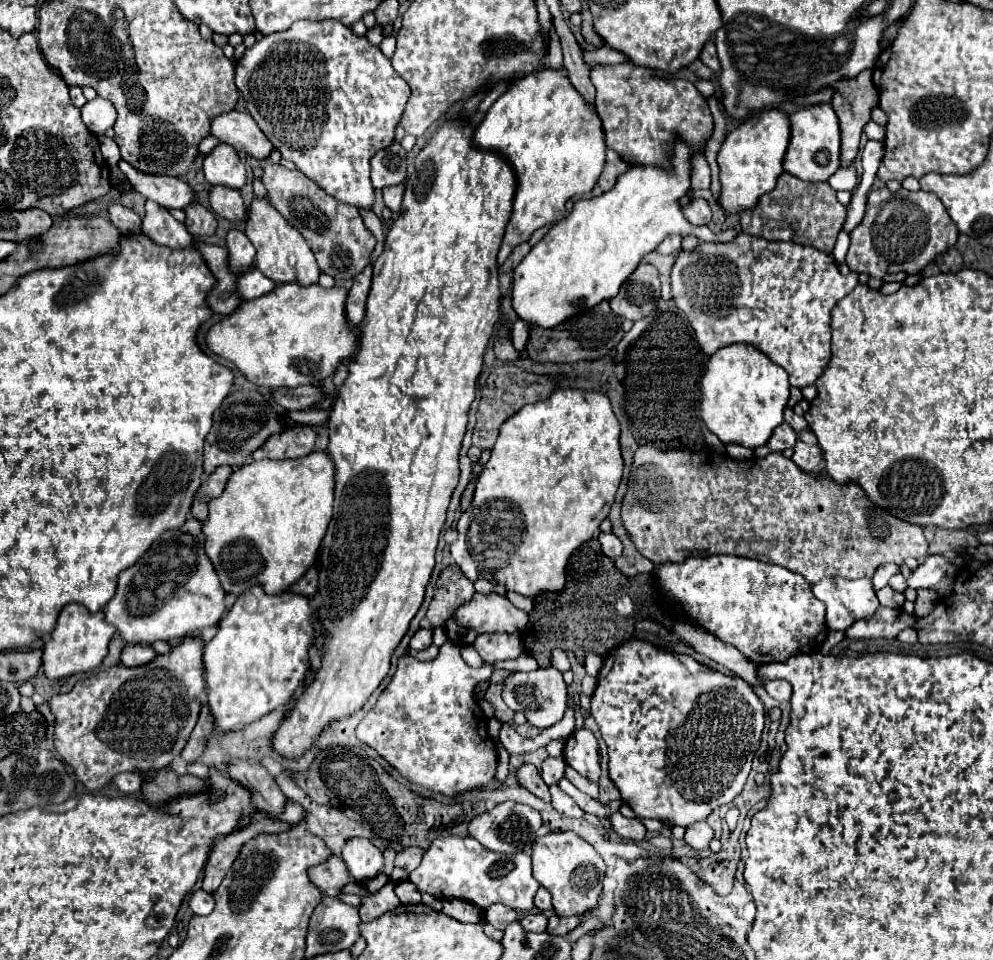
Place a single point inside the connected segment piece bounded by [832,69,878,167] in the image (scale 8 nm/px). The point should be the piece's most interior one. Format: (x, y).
(854, 98)

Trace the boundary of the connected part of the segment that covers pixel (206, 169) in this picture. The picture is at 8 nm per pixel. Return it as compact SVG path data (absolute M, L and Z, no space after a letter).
M222 143L203 161L203 172L212 186L222 185L232 189L242 189L246 185L246 167L240 161L234 147Z

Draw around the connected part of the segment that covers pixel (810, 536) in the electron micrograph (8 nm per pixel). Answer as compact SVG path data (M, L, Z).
M638 447L628 491L622 499L622 521L634 547L656 565L668 561L682 563L692 555L742 555L782 565L800 573L812 585L824 577L872 577L882 563L902 565L908 557L920 561L928 555L922 527L904 523L876 507L854 483L838 485L830 477L818 479L800 471L794 461L786 459L782 453L770 453L764 459L736 461L712 449L658 451Z

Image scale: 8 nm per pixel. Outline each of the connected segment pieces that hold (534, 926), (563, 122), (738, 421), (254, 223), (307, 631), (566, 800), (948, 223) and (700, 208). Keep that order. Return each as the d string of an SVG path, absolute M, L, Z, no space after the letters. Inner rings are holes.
M530 911L526 917L520 919L520 923L528 929L528 931L544 931L546 925L548 925L548 917L544 913L536 913L536 911Z
M542 69L510 85L488 109L472 141L476 149L504 157L516 175L512 217L498 253L500 265L510 251L526 243L536 229L564 219L566 201L578 193L592 191L606 159L602 121L594 109L588 109L588 105L580 101L580 93L576 93L568 77L564 77L564 69Z
M734 343L716 351L705 365L700 384L700 419L724 445L736 443L748 449L762 447L784 421L782 413L790 395L786 371L754 347Z
M254 199L250 205L250 217L244 231L250 243L256 247L256 269L262 271L274 283L298 283L302 287L318 283L320 269L316 265L314 253L308 249L304 237L288 225L288 221L272 209L268 199Z
M252 587L238 595L234 607L220 619L218 633L204 649L208 707L214 717L216 731L236 731L258 721L280 705L286 705L294 697L294 691L304 685L306 673L310 669L308 651L314 641L312 615L314 609L308 605L308 599L290 591L280 595L266 595L260 587Z
M552 785L550 787L550 793L552 793L552 807L562 813L562 815L568 815L568 817L584 817L586 813L576 805L576 801L572 801L572 797L568 797L558 785Z
M886 187L872 189L866 203L866 215L862 223L850 233L850 249L846 263L856 273L868 273L870 277L880 277L880 279L900 271L908 275L916 275L928 263L932 263L932 257L936 257L936 253L944 253L944 249L950 249L958 241L958 233L960 231L956 223L950 219L948 211L944 209L942 201L936 195L926 191L908 191L904 187L900 187L896 193L892 193Z
M692 199L688 205L682 207L682 213L692 225L706 225L712 219L706 199Z

